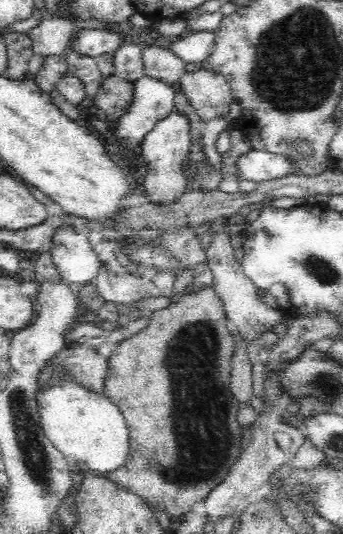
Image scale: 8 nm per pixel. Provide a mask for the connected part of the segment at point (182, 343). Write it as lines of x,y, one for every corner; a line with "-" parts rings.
204,286
190,296
178,296
168,307
152,312
148,326
121,340
106,361
102,390
119,408
130,439
126,464
103,475
110,482
136,493
150,506
166,510
171,517
193,509
197,502
206,498
226,478
230,466
242,452
242,432
236,420
240,401
230,387
230,358
235,342
230,321
213,288

